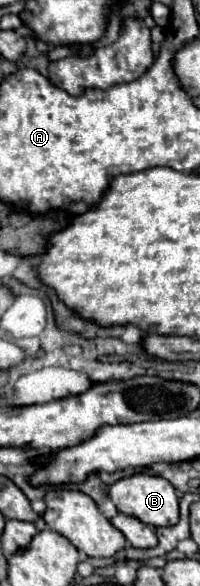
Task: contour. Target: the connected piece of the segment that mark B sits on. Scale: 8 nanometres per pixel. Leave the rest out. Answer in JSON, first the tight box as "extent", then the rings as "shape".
{"extent":[110,473,178,527],"shape":[[[136,473],[136,475],[124,477],[114,485],[110,485],[110,499],[120,513],[132,515],[146,525],[170,527],[178,523],[178,497],[170,481],[166,481],[164,477],[148,475],[148,473]]]}

